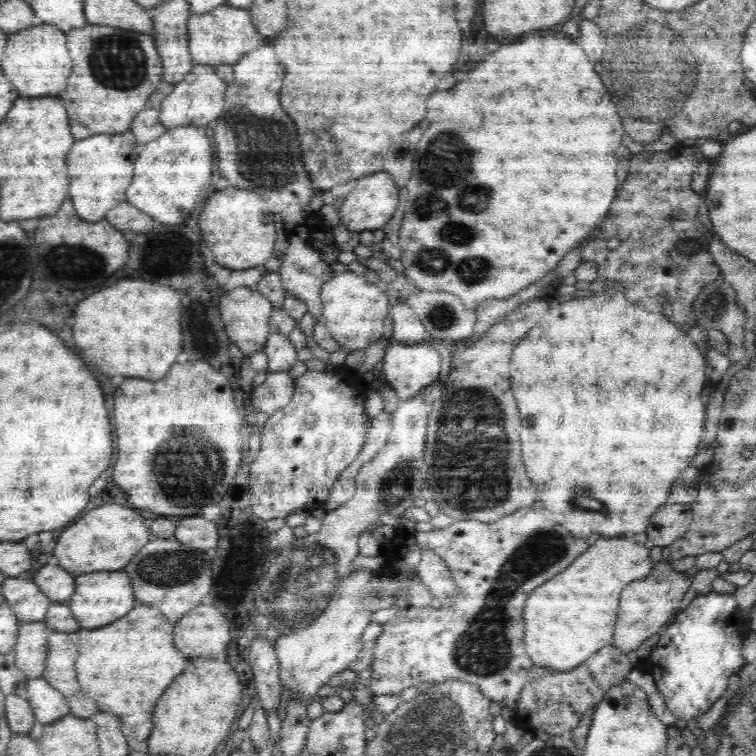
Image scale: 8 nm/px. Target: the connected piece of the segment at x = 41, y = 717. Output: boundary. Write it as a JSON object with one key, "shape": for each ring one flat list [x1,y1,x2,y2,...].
{"shape":[[43,676,27,679,26,697,32,707,35,720,44,726,71,715,66,697,44,680]]}

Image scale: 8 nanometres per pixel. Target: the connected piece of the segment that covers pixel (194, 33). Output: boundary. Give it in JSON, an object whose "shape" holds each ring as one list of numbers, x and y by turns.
{"shape":[[228,4,217,6,216,9,201,15,192,14,188,19,187,29,188,49,190,49,192,62,194,62,196,65,233,65,234,62,238,62,238,58,240,58,244,52,249,53,252,48,258,48,258,46,254,46,254,42,260,38,260,34,257,32,257,29,252,22,249,9,230,7]]}

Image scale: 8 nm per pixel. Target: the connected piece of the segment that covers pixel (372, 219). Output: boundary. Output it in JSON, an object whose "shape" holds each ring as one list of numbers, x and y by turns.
{"shape":[[384,171,368,173,360,177,356,183,356,186,337,205,341,222,346,224,351,234,381,229,392,220,400,202,400,190,394,177]]}

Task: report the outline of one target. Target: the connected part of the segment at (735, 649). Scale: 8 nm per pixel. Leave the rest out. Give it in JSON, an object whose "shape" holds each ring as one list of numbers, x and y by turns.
{"shape":[[715,592,698,595,684,611,677,613,674,622,658,632,660,641,637,667,652,675,672,717,688,722,709,712,712,704,726,692,730,677,744,666,742,645,750,631,751,622,742,616,734,596]]}

